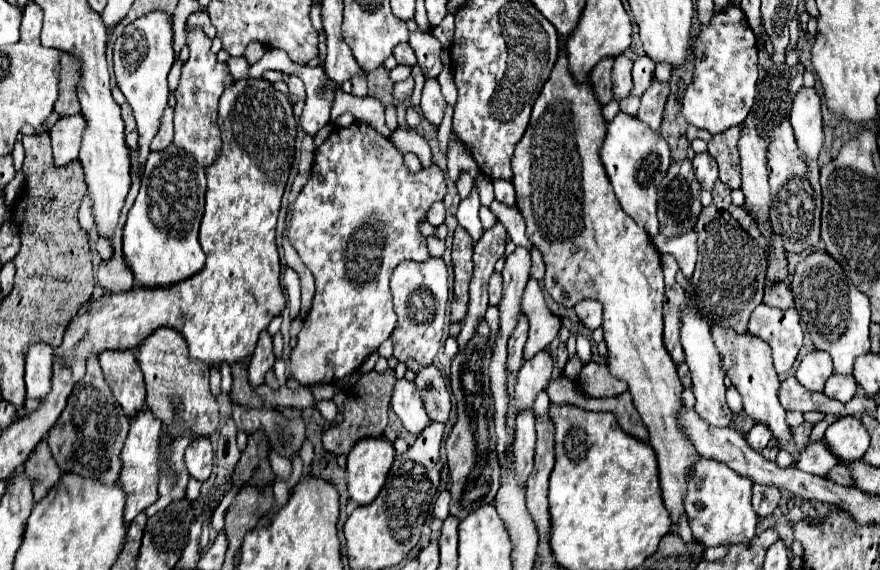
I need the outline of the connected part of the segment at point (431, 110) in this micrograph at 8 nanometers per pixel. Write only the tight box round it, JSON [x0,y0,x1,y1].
[421,80,445,126]

